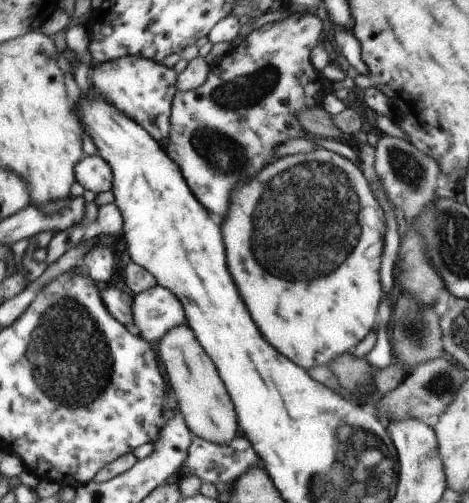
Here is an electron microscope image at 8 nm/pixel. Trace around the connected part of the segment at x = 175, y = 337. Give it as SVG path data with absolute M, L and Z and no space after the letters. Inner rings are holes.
M185 324L181 328L167 332L157 344L156 349L159 352L159 358L163 360L168 379L171 380L172 390L178 402L177 408L185 416L191 432L197 437L213 442L213 444L231 442L239 432L233 400L231 400L223 380L219 378L215 362L203 350L203 346L195 338L193 330Z

